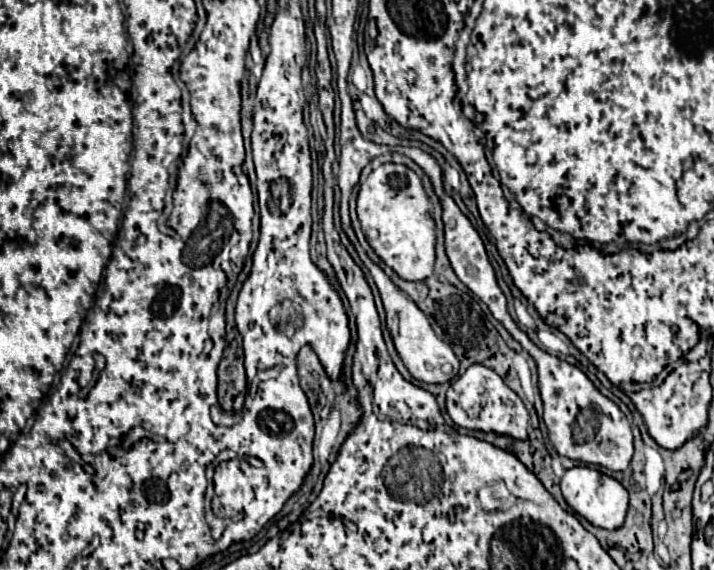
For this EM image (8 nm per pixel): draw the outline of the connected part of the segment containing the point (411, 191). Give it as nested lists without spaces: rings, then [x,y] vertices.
[[[384,163],[378,169],[374,169],[358,191],[358,219],[362,223],[362,231],[370,247],[390,269],[398,273],[400,279],[424,281],[434,273],[434,219],[428,213],[428,197],[424,193],[424,187],[412,169],[394,163]]]

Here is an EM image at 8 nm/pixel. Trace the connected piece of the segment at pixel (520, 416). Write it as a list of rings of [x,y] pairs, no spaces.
[[[472,365],[460,375],[446,393],[446,409],[452,421],[458,427],[472,431],[486,431],[496,435],[506,435],[518,441],[528,439],[528,423],[530,415],[522,403],[522,399],[500,379],[498,373],[484,365]]]

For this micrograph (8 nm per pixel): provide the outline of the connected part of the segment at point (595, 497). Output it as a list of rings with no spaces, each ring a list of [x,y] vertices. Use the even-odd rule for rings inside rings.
[[[572,467],[564,473],[562,477],[562,495],[566,499],[566,503],[582,517],[586,517],[592,525],[602,527],[602,529],[618,529],[624,525],[626,521],[626,513],[628,513],[628,491],[612,477],[590,469],[590,467]]]

